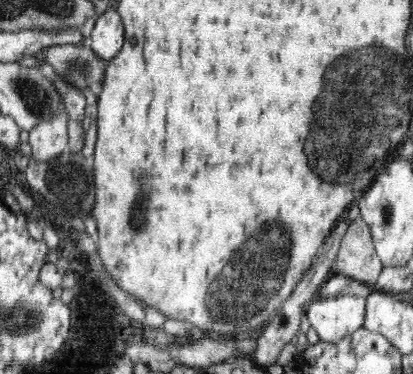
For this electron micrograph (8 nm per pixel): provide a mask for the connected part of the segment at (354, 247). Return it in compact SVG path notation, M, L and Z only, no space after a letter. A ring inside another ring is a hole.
M361 218L353 221L341 239L333 270L336 274L348 276L375 288L383 267L367 224Z

